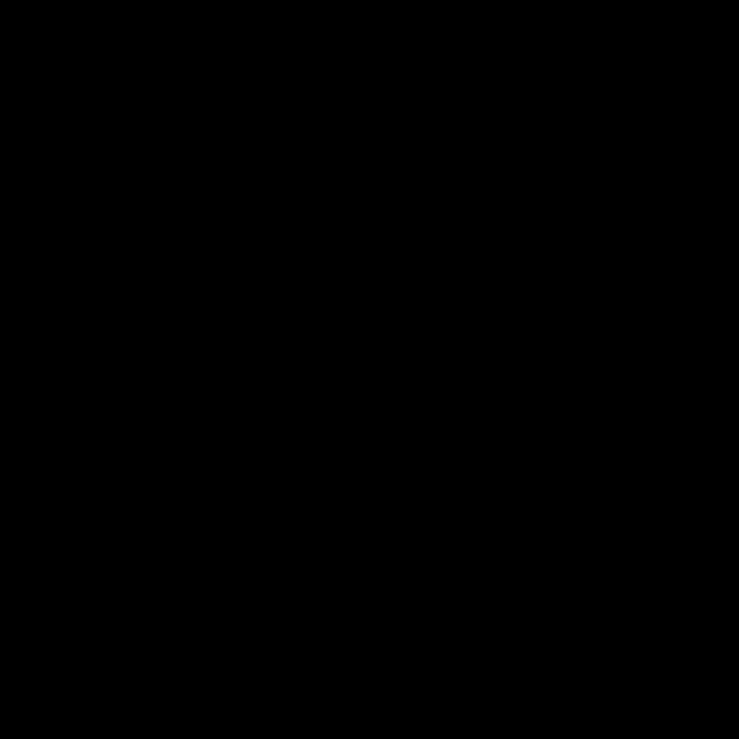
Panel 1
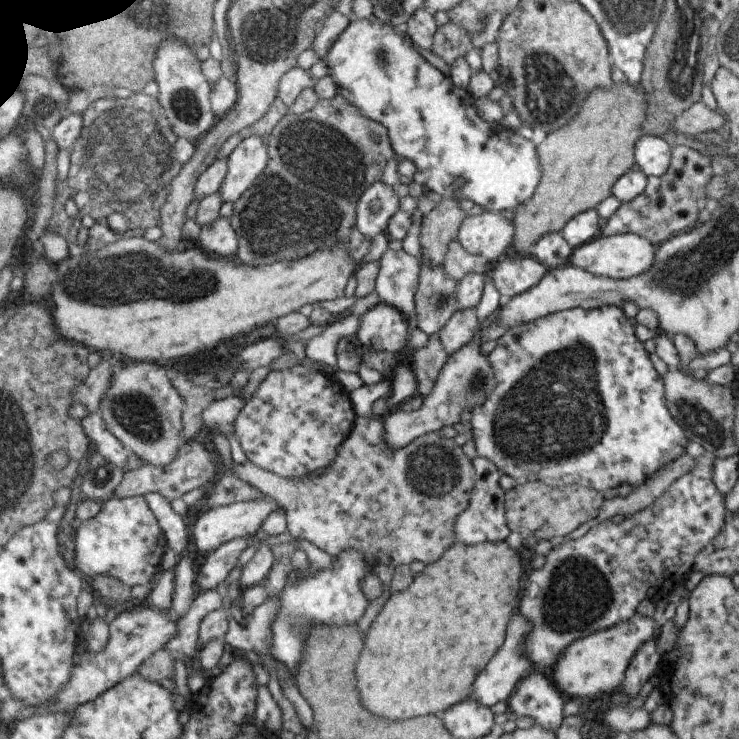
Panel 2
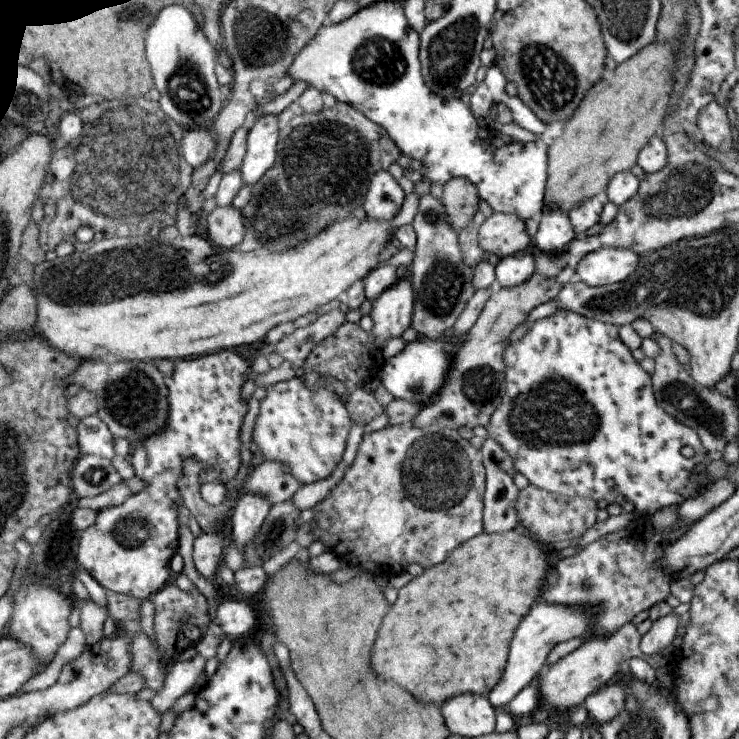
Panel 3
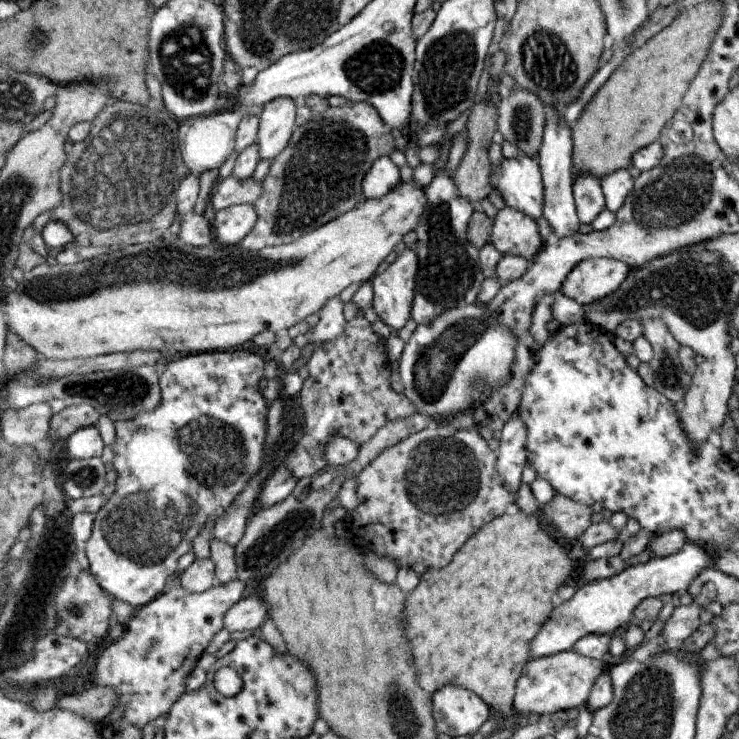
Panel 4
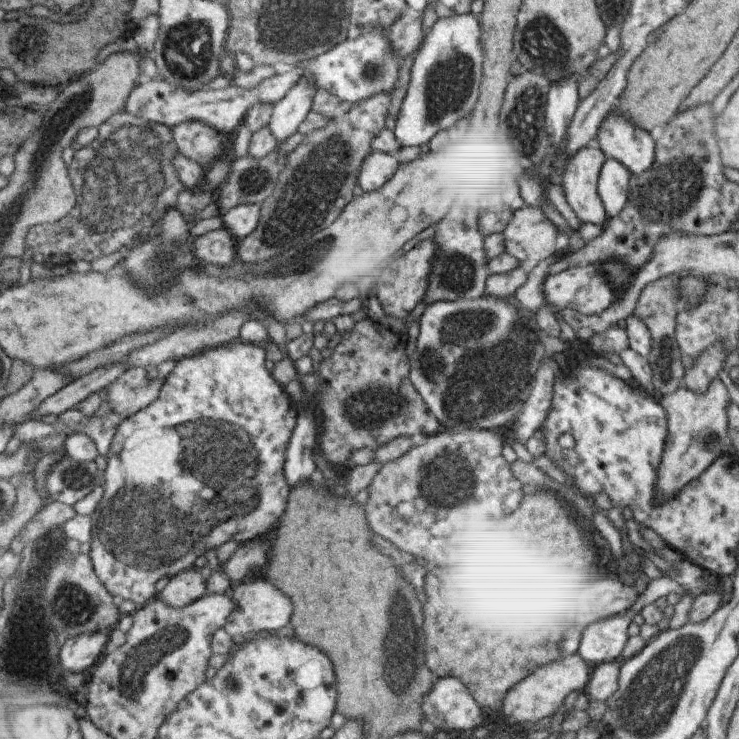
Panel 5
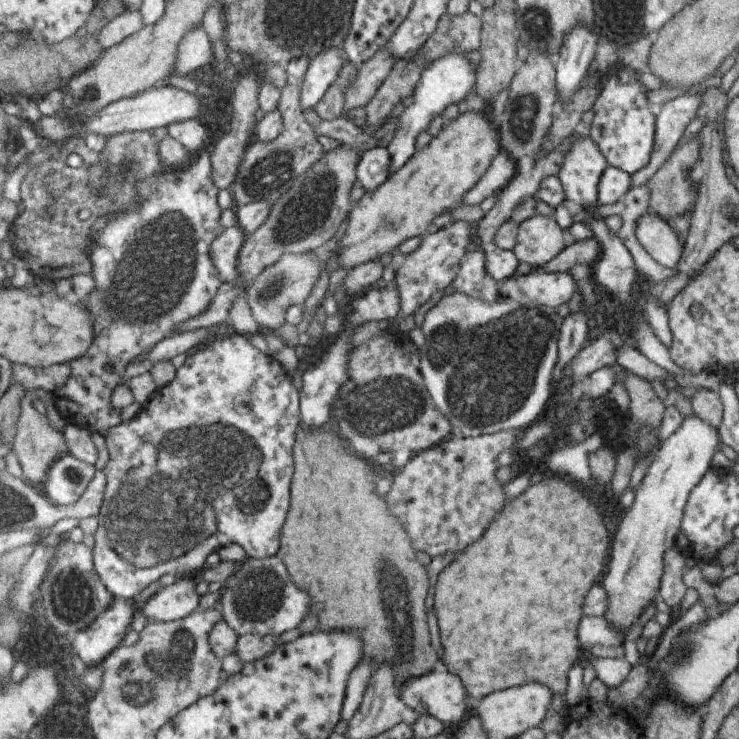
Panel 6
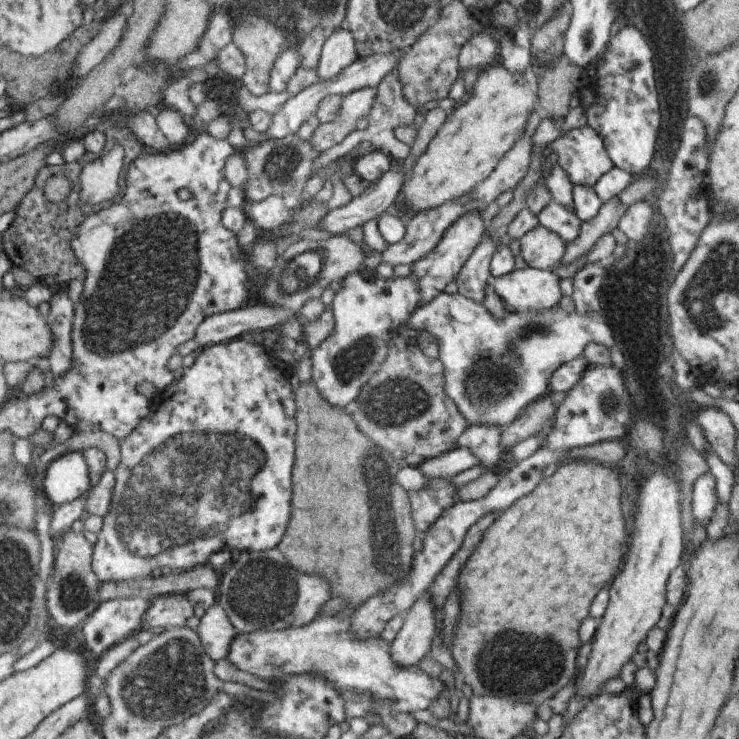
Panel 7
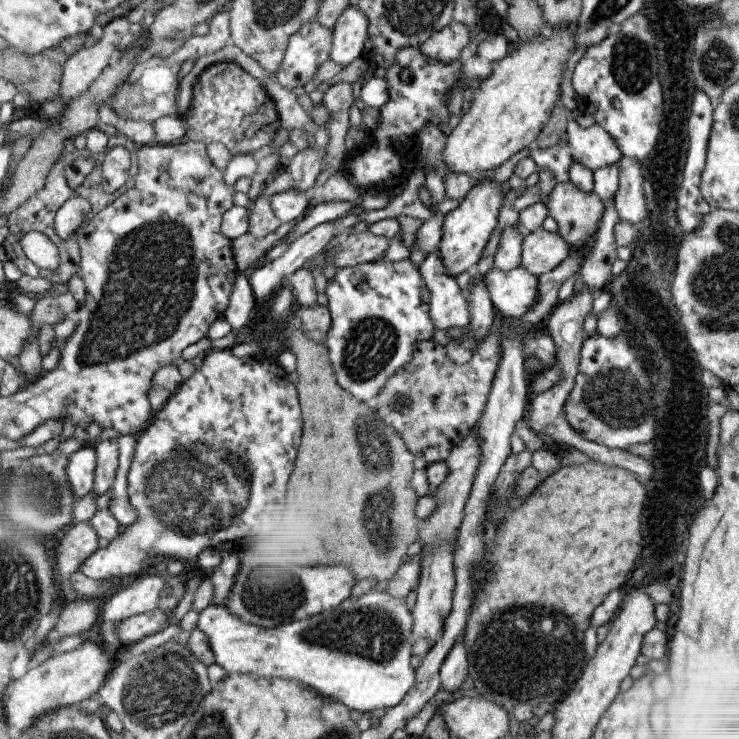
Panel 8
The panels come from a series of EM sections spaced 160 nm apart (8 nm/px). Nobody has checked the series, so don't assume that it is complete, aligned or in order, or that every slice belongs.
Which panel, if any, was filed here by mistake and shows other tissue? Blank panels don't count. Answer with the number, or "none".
none

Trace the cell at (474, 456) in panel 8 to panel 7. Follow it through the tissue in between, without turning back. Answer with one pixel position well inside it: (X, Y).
(415, 640)

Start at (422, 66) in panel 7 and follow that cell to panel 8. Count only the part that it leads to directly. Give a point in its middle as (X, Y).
(446, 46)

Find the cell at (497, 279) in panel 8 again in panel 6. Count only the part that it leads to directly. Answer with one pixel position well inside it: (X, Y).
(545, 289)

